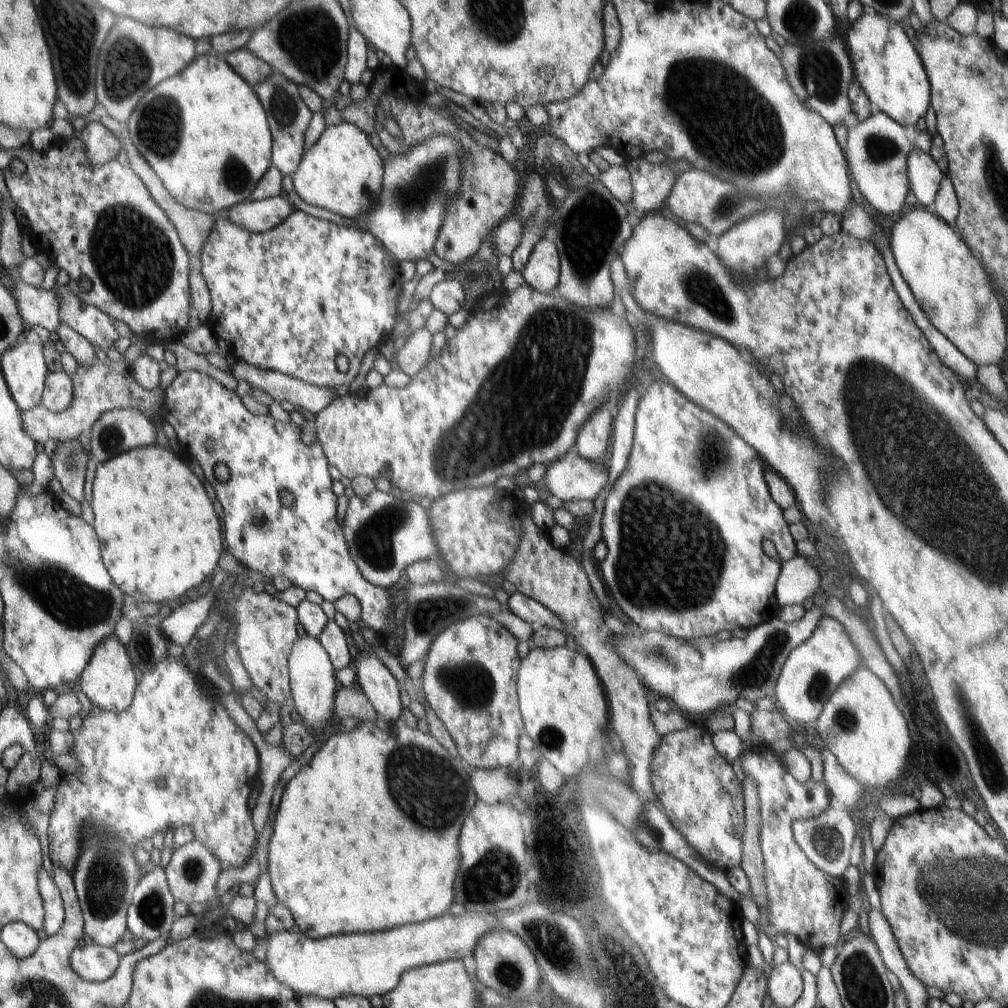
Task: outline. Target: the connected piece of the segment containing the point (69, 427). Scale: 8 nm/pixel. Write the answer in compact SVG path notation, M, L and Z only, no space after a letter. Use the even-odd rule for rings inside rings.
M110 354L109 360L105 364L97 358L92 366L77 365L77 370L70 377L73 401L64 412L52 412L42 404L21 411L22 428L25 428L26 434L38 444L44 444L48 440L63 443L76 439L82 432L90 431L100 415L112 409L136 409L148 415L162 412L165 394L161 386L151 391L146 390L136 382L131 368L126 368L122 355Z

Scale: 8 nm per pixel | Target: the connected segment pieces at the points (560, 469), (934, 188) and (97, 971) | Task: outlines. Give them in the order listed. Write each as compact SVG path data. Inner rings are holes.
M575 447L548 465L544 482L547 489L563 503L568 500L592 502L609 482L604 462L595 463L582 458Z
M916 146L908 155L907 171L910 188L917 200L924 206L932 206L947 172L938 167L930 153L925 153Z
M90 944L76 947L69 956L71 969L88 982L101 983L108 980L119 967L119 954L111 947Z

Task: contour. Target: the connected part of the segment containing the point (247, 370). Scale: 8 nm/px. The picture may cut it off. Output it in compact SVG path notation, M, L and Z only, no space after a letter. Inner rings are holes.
M239 359L233 366L228 365L227 370L224 371L230 373L237 383L246 382L252 389L267 392L274 401L286 398L296 408L302 407L311 412L312 417L324 410L330 401L336 398L332 389L318 388L279 372L261 369L242 359Z

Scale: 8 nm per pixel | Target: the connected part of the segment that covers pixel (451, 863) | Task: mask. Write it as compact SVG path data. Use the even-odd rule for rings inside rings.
M362 721L362 724L350 732L332 734L312 756L309 764L302 765L283 790L268 845L267 870L272 890L279 904L285 906L293 916L297 928L314 940L340 934L382 932L442 916L449 912L450 905L454 902L454 881L460 866L460 828L466 812L474 808L477 799L470 786L470 778L458 764L458 760L454 760L452 766L448 760L444 760L442 756L434 756L428 750L416 746L400 746L394 736L388 736L388 731L380 723Z

